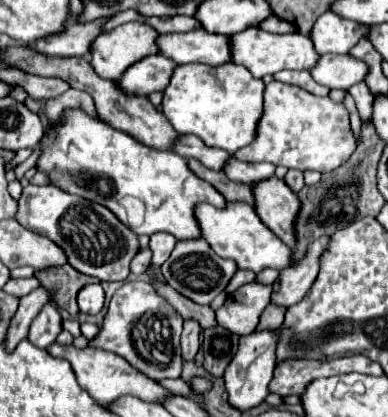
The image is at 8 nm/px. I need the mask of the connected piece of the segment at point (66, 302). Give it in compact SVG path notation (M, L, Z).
M70 264L36 272L36 278L42 282L42 286L56 288L56 296L52 296L52 302L58 308L64 308L70 316L78 314L78 306L76 306L78 290L90 282L98 282L92 276L84 276L76 272Z

